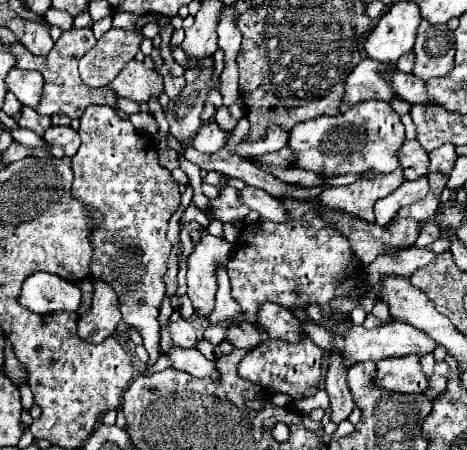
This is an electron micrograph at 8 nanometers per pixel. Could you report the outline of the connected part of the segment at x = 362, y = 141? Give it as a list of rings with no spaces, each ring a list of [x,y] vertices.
[[[367,100],[355,104],[341,116],[319,116],[305,124],[293,128],[287,146],[297,156],[295,168],[311,170],[321,176],[341,176],[341,174],[389,174],[399,166],[397,152],[405,142],[405,130],[399,114],[379,100]]]

